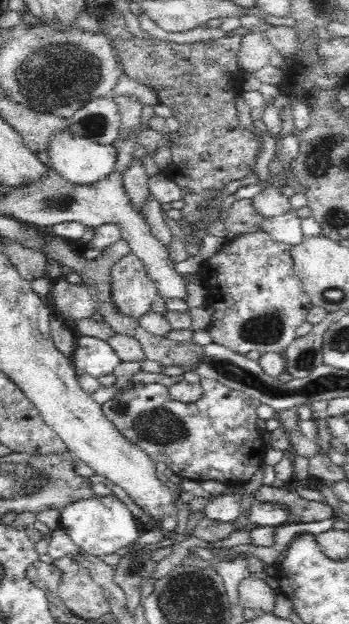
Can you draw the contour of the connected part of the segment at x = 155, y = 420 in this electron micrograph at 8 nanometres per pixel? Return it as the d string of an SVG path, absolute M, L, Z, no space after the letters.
M217 380L201 382L203 394L195 402L184 403L168 394L167 386L163 384L127 384L121 391L115 392L115 396L101 405L105 417L113 422L114 428L130 444L137 445L141 452L145 452L150 460L164 462L174 474L183 479L216 480L225 484L243 485L255 474L255 470L264 462L266 444L257 426L257 413L259 402L239 390L233 390L221 384Z

